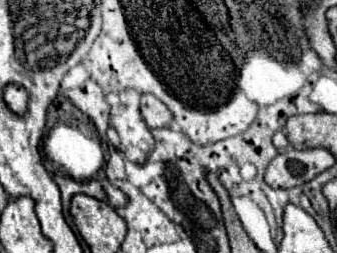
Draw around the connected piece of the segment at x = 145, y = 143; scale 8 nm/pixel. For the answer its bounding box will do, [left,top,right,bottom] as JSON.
[111,89,155,163]

